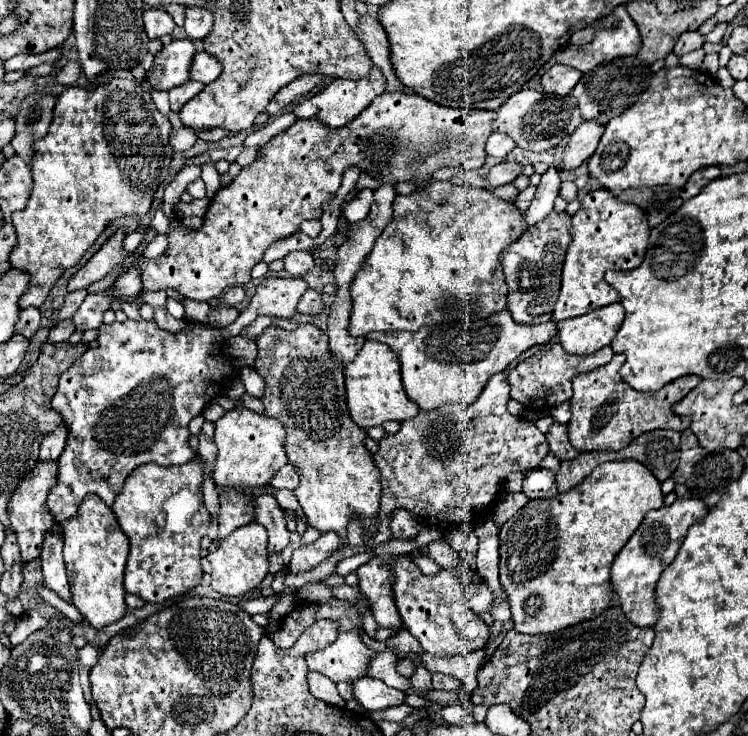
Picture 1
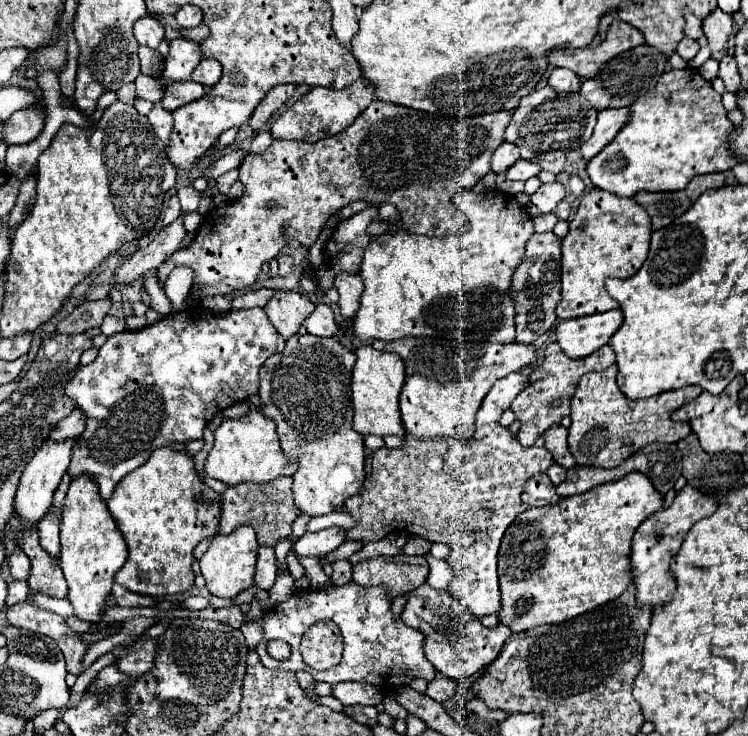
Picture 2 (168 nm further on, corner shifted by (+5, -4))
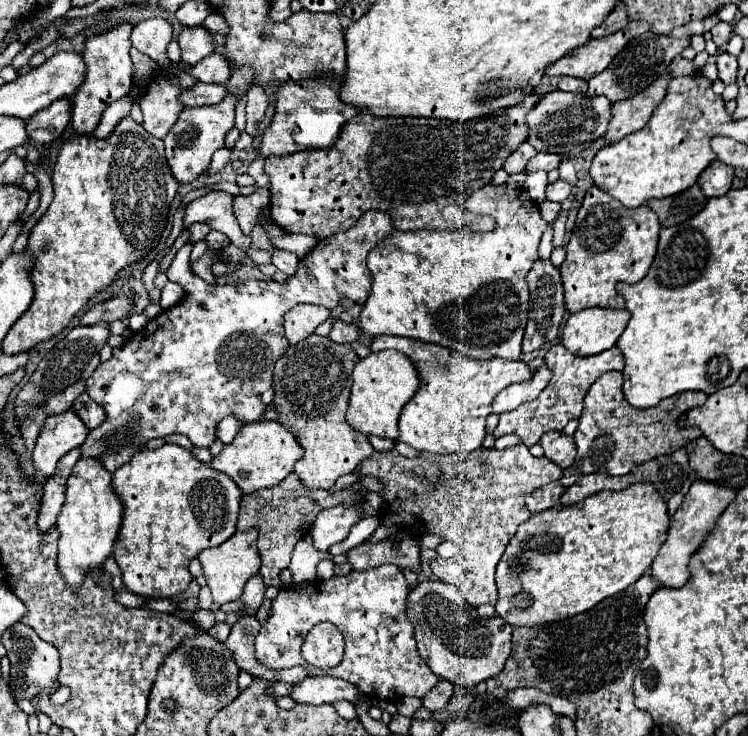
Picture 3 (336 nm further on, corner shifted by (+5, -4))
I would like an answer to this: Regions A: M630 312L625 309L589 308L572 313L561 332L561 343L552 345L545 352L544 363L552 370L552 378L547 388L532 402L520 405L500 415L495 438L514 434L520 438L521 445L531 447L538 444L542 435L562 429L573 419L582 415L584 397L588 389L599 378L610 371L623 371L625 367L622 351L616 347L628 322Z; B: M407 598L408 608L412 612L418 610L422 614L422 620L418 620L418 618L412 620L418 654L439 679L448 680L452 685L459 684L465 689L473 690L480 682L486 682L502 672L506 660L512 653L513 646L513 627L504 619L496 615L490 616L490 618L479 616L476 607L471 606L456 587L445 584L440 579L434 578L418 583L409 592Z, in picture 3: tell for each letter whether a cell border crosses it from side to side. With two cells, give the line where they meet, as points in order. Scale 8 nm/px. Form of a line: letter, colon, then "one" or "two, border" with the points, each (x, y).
A: two, border (561, 343), (572, 353), (584, 356), (593, 355), (615, 345)
B: one

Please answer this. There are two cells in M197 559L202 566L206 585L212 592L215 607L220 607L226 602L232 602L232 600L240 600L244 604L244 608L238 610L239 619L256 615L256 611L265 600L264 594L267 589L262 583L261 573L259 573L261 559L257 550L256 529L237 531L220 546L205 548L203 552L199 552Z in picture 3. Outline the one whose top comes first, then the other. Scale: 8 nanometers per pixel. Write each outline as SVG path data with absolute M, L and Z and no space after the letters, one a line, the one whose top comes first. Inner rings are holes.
M254 528L237 531L220 546L205 548L203 552L199 552L197 559L202 566L206 585L212 592L215 607L232 600L239 600L248 580L256 576L261 568L261 559L257 550L257 531Z
M261 573L248 580L239 598L240 602L244 604L244 608L238 610L239 619L256 615L256 611L258 611L263 600L265 600L264 594L266 589L264 583L262 583Z

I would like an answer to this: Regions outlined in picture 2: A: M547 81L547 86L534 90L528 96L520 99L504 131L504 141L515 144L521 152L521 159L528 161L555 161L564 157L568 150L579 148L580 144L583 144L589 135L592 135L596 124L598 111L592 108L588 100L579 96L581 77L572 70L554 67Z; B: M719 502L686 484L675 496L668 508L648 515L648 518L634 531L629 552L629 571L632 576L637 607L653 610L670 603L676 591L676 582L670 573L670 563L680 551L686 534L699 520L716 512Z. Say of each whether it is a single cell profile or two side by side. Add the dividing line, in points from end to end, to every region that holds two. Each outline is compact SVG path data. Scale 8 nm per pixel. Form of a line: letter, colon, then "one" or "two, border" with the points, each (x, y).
A: two, border (547, 86), (552, 87), (558, 92), (578, 93)
B: one

